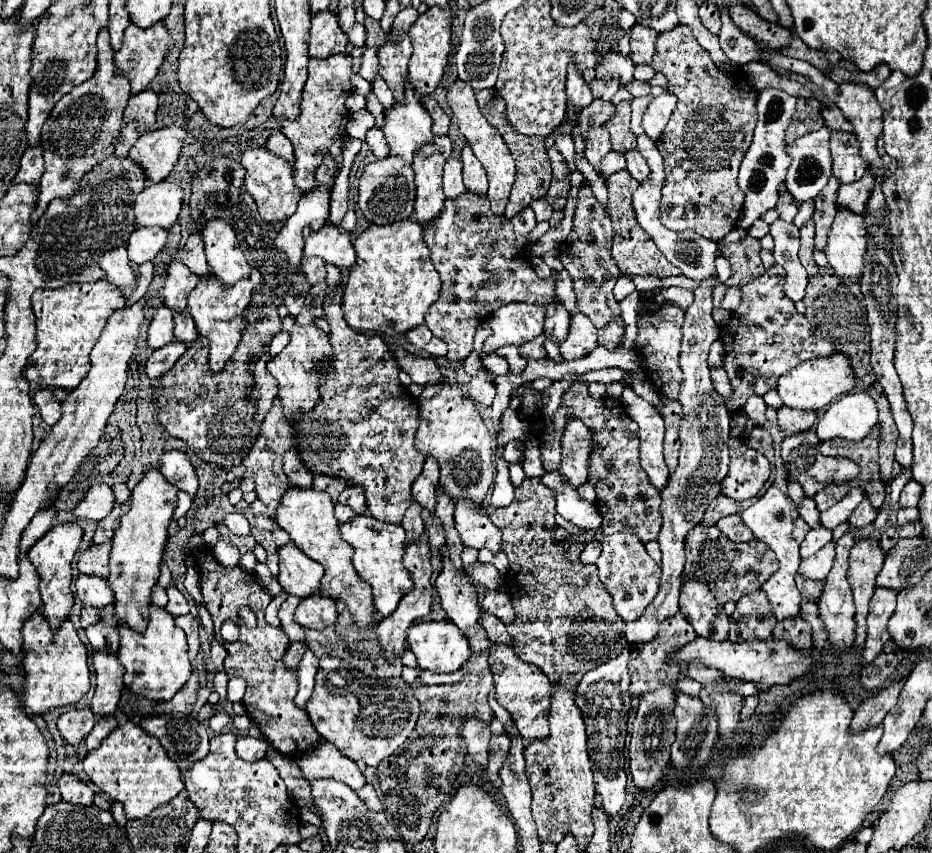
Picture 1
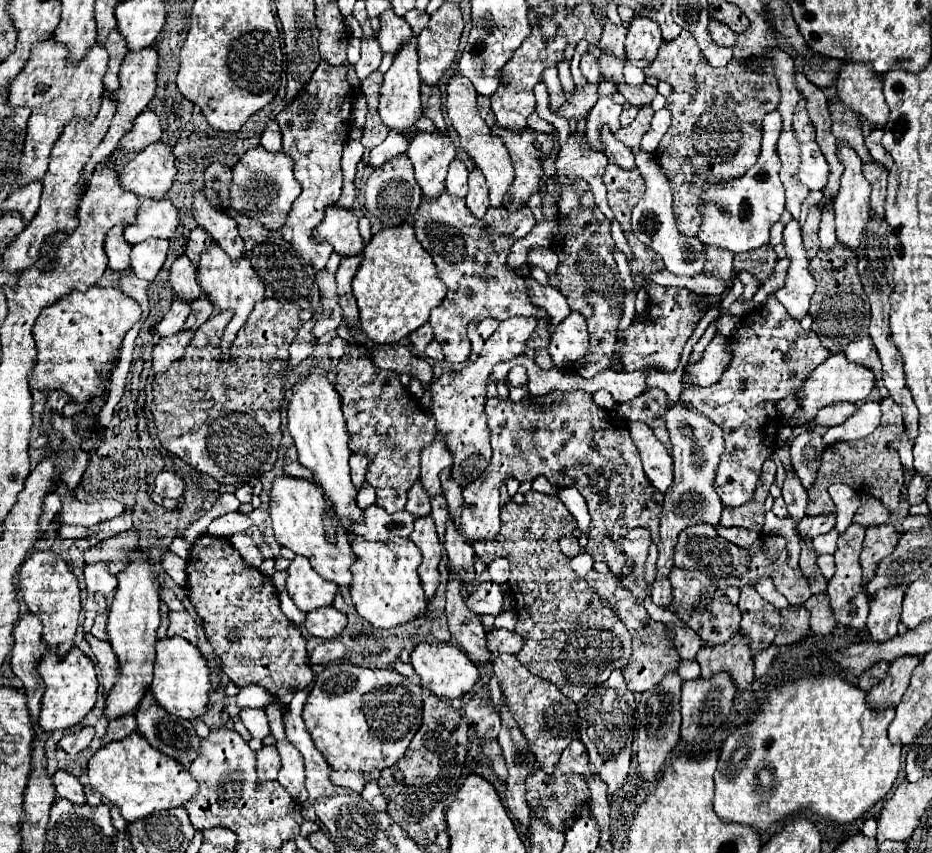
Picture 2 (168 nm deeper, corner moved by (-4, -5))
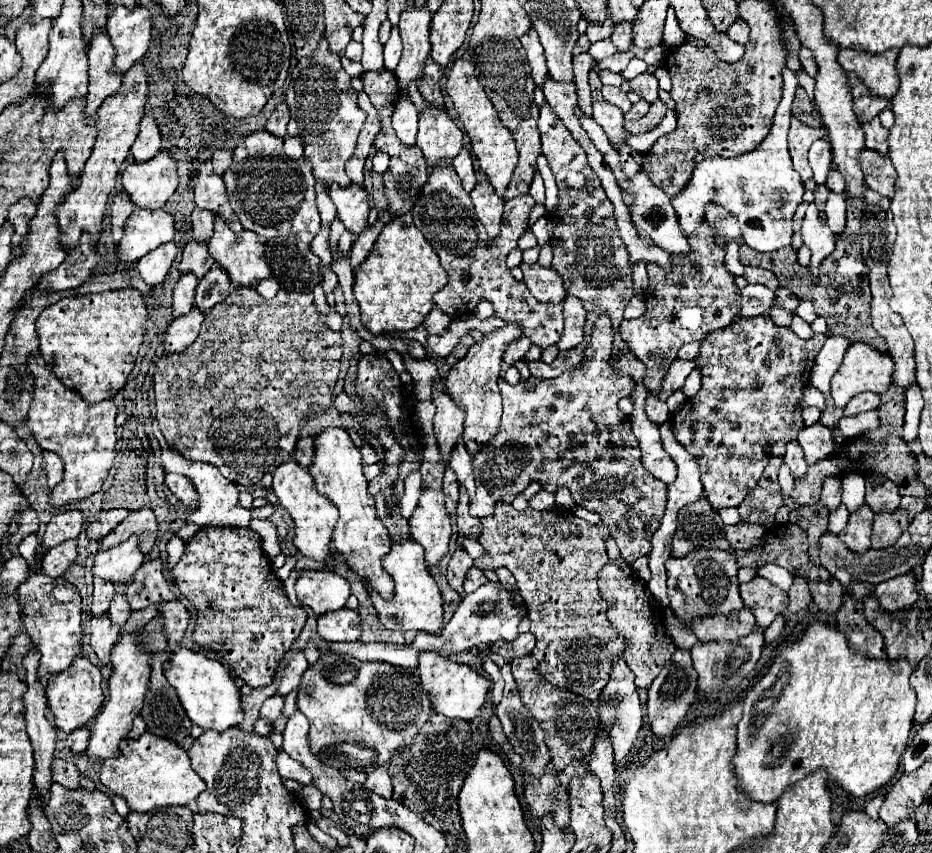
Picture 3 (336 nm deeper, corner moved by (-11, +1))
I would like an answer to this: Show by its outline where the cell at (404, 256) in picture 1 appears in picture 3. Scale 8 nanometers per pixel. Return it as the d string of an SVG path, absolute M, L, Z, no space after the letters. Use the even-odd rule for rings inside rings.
M412 214L390 220L372 252L354 272L354 296L362 310L362 324L372 334L398 334L418 328L434 306L432 296L446 284L446 272L428 240L412 222Z

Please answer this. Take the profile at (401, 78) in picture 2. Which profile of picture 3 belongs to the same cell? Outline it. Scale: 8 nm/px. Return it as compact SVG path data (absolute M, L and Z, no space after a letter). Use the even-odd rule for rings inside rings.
M410 6L400 16L398 28L404 42L404 52L394 74L398 78L402 98L406 96L406 86L422 76L424 60L430 54L430 20L432 12L428 10L428 6Z

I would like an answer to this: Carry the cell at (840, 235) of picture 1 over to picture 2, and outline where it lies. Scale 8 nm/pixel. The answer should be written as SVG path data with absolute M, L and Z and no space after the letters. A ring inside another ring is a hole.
M837 142L837 148L839 148L839 160L843 162L845 170L841 174L841 188L835 196L835 228L837 228L837 242L847 248L847 250L857 250L859 248L859 242L863 238L863 232L865 232L865 224L869 222L871 218L871 208L869 208L869 194L871 194L871 184L865 180L861 168L863 168L863 162L861 158L845 144L845 142Z

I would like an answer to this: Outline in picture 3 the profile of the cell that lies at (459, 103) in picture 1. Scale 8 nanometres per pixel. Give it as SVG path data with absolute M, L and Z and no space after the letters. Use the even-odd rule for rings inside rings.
M462 58L454 60L454 64L448 72L448 78L446 78L446 92L448 92L450 100L454 102L454 108L458 112L458 118L460 118L464 130L470 136L472 150L478 158L480 168L486 172L488 182L494 186L494 192L502 198L504 190L508 188L508 184L512 180L512 172L518 162L518 152L516 152L516 144L514 144L512 134L500 122L492 102L488 100L484 88L480 86L478 78L474 76L474 64L470 60L462 60Z

